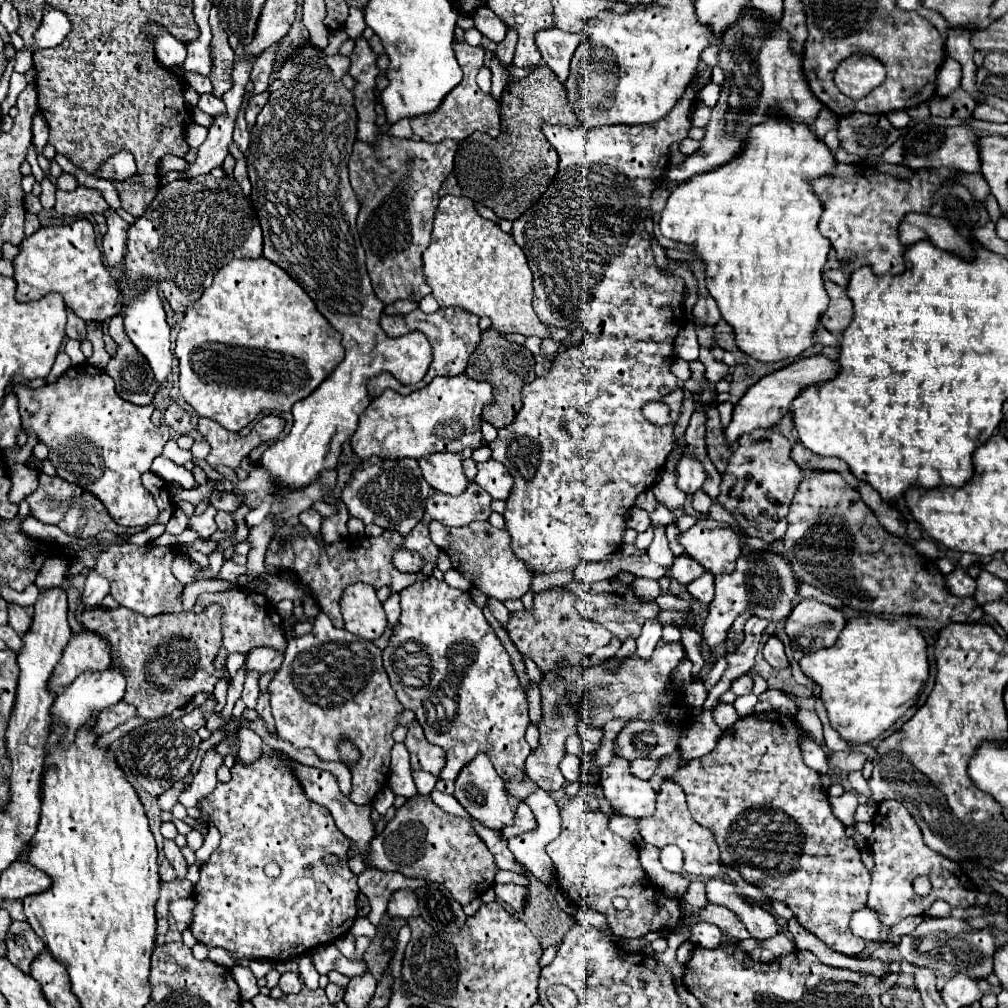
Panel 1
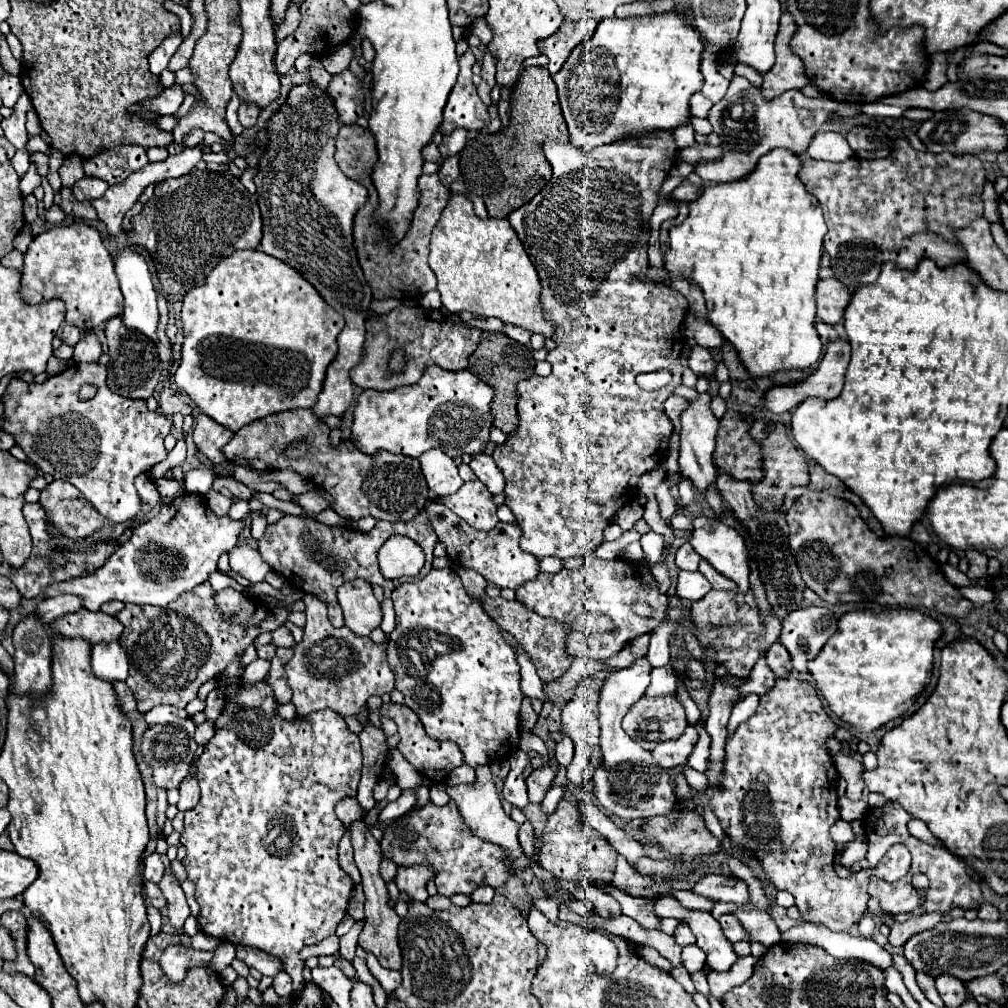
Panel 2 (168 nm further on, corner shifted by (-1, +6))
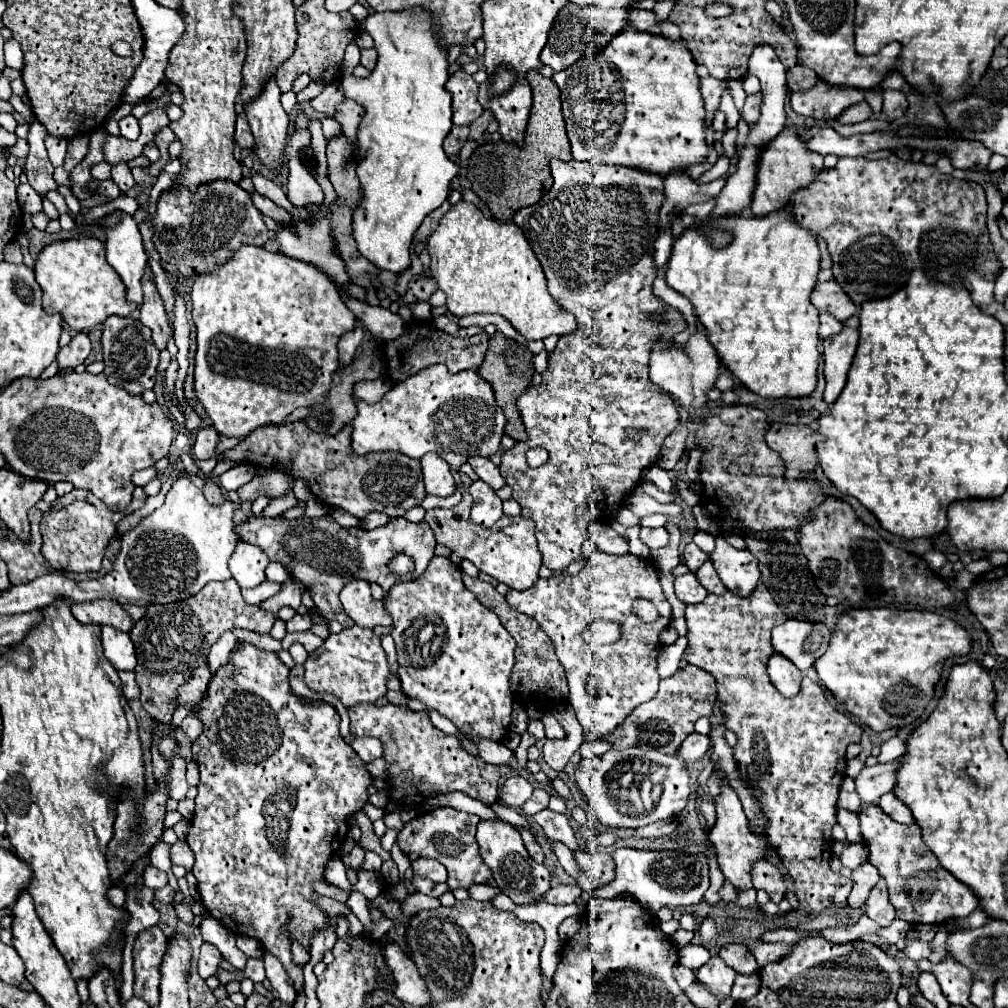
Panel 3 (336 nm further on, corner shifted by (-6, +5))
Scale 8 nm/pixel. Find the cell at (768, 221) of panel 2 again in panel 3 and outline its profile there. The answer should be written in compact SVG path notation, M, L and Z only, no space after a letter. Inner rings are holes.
M782 207L764 217L746 211L686 227L674 241L670 261L666 263L666 283L690 299L696 317L708 331L708 341L742 385L762 397L806 397L816 387L822 357L818 349L818 309L810 303L818 271L820 249L816 235L796 221L790 207ZM714 227L732 235L728 247L716 249L710 243L708 233Z

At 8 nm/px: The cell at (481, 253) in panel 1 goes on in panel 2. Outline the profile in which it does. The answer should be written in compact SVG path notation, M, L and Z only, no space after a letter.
M453 194L441 212L441 218L431 234L431 252L429 252L429 266L437 276L437 290L441 294L443 306L451 314L459 312L471 312L477 316L495 316L501 322L521 326L529 332L543 334L545 338L551 338L555 332L555 324L545 320L543 316L543 304L541 304L541 282L535 272L535 266L531 264L521 240L517 238L515 230L511 228L509 220L495 220L487 218L481 220L473 212L471 200L467 200L461 194Z

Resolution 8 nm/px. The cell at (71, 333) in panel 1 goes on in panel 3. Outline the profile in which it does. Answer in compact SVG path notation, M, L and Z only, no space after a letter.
M78 333L72 337L70 345L62 347L58 351L58 365L60 369L66 369L66 367L76 367L80 363L84 363L84 359L90 355L92 351L92 345L90 345L90 339L86 333Z

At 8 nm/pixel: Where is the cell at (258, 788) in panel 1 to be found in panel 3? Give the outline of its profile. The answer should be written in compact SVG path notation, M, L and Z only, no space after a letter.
M238 643L238 647L232 651L232 655L230 655L230 661L228 661L228 665L224 665L214 677L212 677L212 681L210 681L210 685L208 685L208 693L206 693L206 697L204 697L204 701L202 701L202 705L200 705L200 719L204 721L204 731L202 731L202 735L194 741L194 747L192 747L192 753L194 753L194 757L198 757L198 763L200 763L200 783L198 783L198 795L196 795L196 811L194 811L194 817L192 817L192 823L190 823L190 831L188 831L188 837L186 837L186 843L192 847L192 851L194 851L194 857L196 857L196 863L194 863L194 869L192 869L192 873L194 873L194 877L198 879L198 893L200 893L200 899L202 899L202 905L204 905L204 909L212 915L212 917L216 917L222 925L226 925L234 935L238 935L238 933L244 933L244 935L248 935L248 937L252 937L252 939L256 939L256 941L260 941L262 943L262 947L264 947L264 951L266 953L272 953L274 957L278 957L280 959L280 963L284 965L284 969L286 969L286 973L292 977L292 981L294 981L294 987L296 987L296 991L300 991L302 987L304 987L304 975L302 975L302 969L304 969L304 965L298 965L298 963L294 963L294 959L292 959L292 943L294 941L298 941L300 945L304 945L306 949L310 949L310 939L316 935L316 933L320 933L320 931L324 931L324 929L328 929L328 927L332 927L334 925L334 921L336 919L332 919L322 907L318 907L316 903L314 903L314 899L312 899L312 895L316 893L314 891L314 883L316 881L320 881L320 883L326 883L326 885L330 885L326 879L324 879L324 871L326 871L326 865L328 865L328 861L332 859L332 855L336 853L336 849L338 849L338 845L340 845L340 841L342 839L346 839L346 833L348 833L348 815L350 813L354 813L356 809L362 809L364 805L366 805L366 801L368 801L368 787L372 785L372 775L368 773L368 769L366 769L366 763L360 759L360 755L356 755L356 751L350 747L350 743L346 743L344 741L344 737L340 735L340 715L336 713L336 709L334 707L330 707L330 705L318 705L318 707L314 707L314 705L306 705L298 695L294 695L292 693L292 689L290 689L290 685L288 685L288 667L276 657L276 653L268 653L268 651L260 651L260 649L256 649L256 647L252 647L252 645L248 645L248 643Z

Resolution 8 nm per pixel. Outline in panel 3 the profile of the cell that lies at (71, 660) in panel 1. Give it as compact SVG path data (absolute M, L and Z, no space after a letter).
M98 599L92 603L72 605L72 615L84 625L112 625L118 631L128 633L132 629L132 619L118 603Z

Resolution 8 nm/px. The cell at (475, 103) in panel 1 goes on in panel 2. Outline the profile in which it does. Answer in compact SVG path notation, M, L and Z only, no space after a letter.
M467 50L459 58L461 70L457 76L457 84L451 90L447 106L443 110L443 124L441 124L443 134L451 134L455 128L481 130L489 124L487 106L481 102L477 88L471 82L473 64L475 64L475 56L471 50Z

